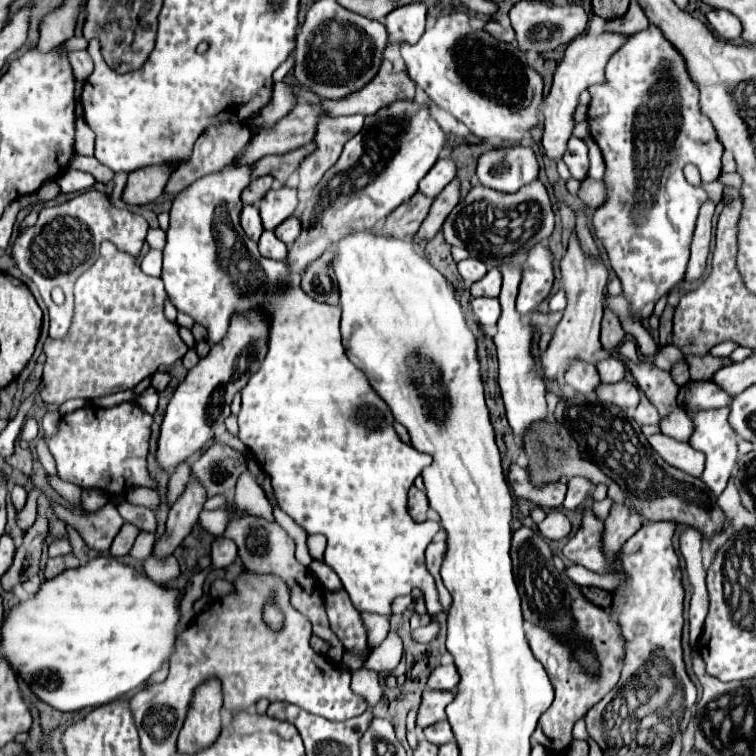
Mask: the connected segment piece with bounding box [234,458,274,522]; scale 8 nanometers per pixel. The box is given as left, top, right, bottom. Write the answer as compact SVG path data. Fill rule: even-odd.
M250 458L248 460L248 470L238 478L236 484L236 494L234 494L234 508L242 514L250 516L260 516L264 520L274 520L272 516L272 506L266 500L262 488L256 484L256 476L260 472L260 466Z

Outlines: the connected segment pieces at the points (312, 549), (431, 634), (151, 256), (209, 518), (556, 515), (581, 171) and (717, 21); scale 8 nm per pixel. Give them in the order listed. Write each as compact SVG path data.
M312 534L308 536L308 552L312 556L312 560L324 560L324 550L326 550L326 538L320 534Z
M432 620L428 626L418 628L418 630L412 630L412 636L414 636L416 642L428 644L428 642L432 642L434 638L438 638L438 632L440 632L440 624L438 624L436 620Z
M150 249L141 261L141 270L153 277L160 277L162 272L162 251Z
M218 508L218 510L204 510L200 514L200 526L206 532L212 532L214 536L222 536L226 526L228 526L228 508Z
M550 510L538 524L538 530L546 540L560 540L570 534L570 520L560 510Z
M572 136L572 138L568 140L568 150L564 152L564 162L566 162L570 174L572 174L576 180L582 182L582 180L588 176L588 168L590 168L586 144L584 144L582 140L578 140L578 138Z
M714 8L714 10L710 10L706 14L706 20L716 30L716 34L720 38L724 38L724 40L736 40L736 38L740 38L740 32L742 32L740 20L736 20L736 16L728 14L726 10L716 10Z

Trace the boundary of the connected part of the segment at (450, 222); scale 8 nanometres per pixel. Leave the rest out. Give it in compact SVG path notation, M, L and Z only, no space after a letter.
M534 180L514 194L474 186L468 196L450 212L442 230L448 244L464 246L470 256L492 268L502 266L514 254L526 254L536 242L546 240L554 230L554 212L548 190L540 180Z

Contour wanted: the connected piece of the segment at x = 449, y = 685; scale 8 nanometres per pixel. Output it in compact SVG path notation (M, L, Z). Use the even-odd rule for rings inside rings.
M454 664L448 666L438 666L432 670L430 678L428 678L428 688L432 690L448 690L452 692L458 686L458 670L454 668Z

